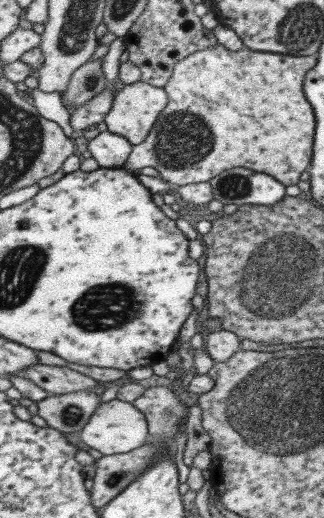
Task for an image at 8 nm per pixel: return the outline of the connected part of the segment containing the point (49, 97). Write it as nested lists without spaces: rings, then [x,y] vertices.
[[[28,88],[24,96],[30,99],[40,116],[50,122],[56,122],[66,137],[75,137],[68,124],[70,112],[62,104],[60,92],[40,92],[38,88]]]

